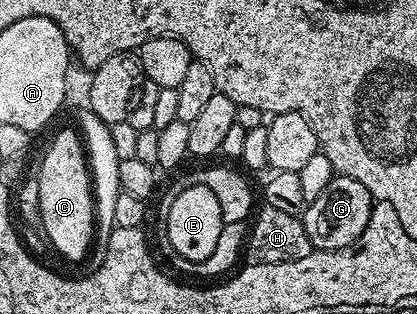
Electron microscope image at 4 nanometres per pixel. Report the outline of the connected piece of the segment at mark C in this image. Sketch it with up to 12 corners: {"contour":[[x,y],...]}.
{"contour":[[81,136],[53,137],[35,178],[43,234],[76,263],[94,243]]}

